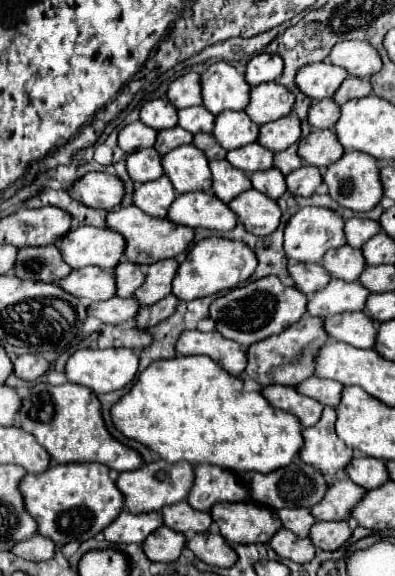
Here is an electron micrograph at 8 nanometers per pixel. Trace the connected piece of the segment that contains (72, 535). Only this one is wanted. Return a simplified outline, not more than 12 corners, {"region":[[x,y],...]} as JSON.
{"region":[[100,463],[28,473],[38,533],[62,547],[106,529],[124,497]]}

